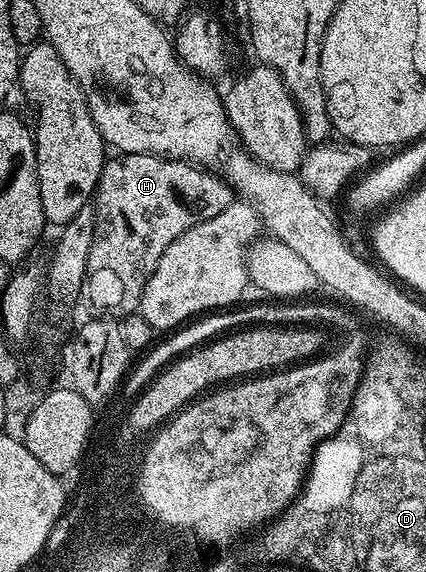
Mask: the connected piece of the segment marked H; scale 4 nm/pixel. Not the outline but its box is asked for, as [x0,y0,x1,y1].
[84,154,235,317]

